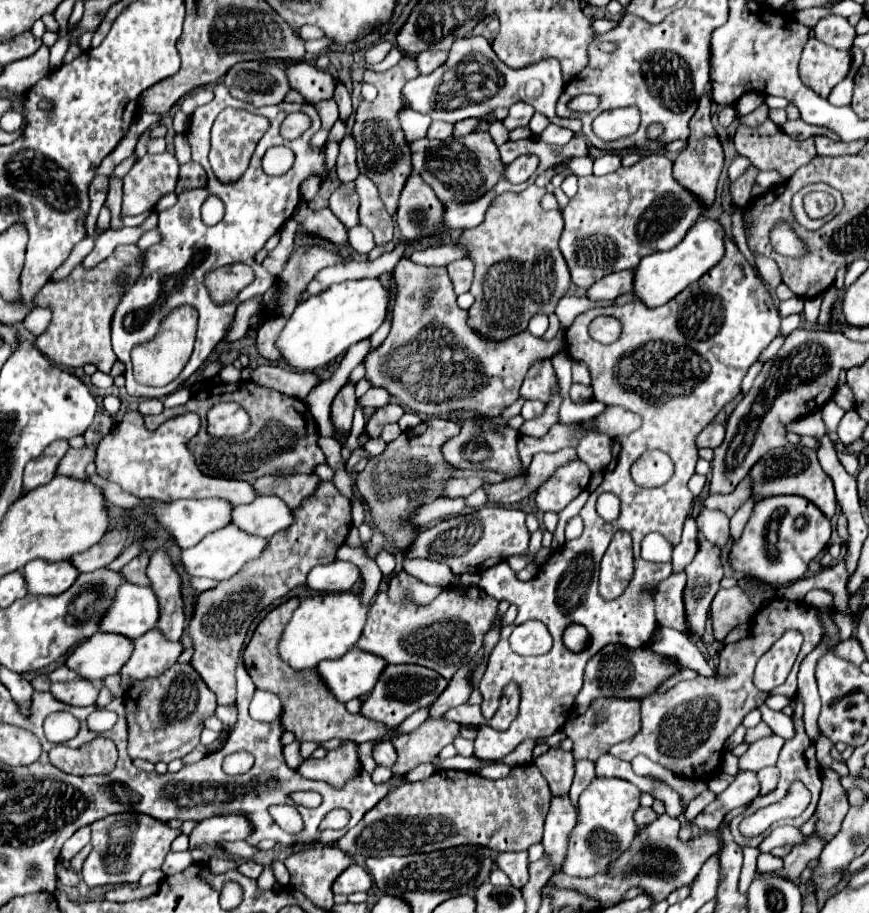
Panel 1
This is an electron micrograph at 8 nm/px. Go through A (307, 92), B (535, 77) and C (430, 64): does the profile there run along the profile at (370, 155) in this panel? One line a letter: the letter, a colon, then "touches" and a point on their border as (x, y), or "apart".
A: apart
B: touches (404, 86)
C: touches (416, 65)

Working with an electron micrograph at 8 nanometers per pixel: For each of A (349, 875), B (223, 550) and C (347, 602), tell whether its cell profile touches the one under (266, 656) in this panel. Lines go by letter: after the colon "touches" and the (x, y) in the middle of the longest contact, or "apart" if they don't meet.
A: apart
B: apart
C: touches (280, 640)

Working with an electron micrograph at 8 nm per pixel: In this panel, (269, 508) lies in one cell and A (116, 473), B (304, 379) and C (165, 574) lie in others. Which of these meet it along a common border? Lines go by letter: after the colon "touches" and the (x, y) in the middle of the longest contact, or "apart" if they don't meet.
A: touches (246, 503)
B: apart
C: apart

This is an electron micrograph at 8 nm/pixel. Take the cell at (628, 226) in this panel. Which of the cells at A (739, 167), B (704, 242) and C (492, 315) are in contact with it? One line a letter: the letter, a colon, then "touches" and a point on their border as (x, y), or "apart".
A: apart
B: touches (671, 247)
C: touches (561, 251)

